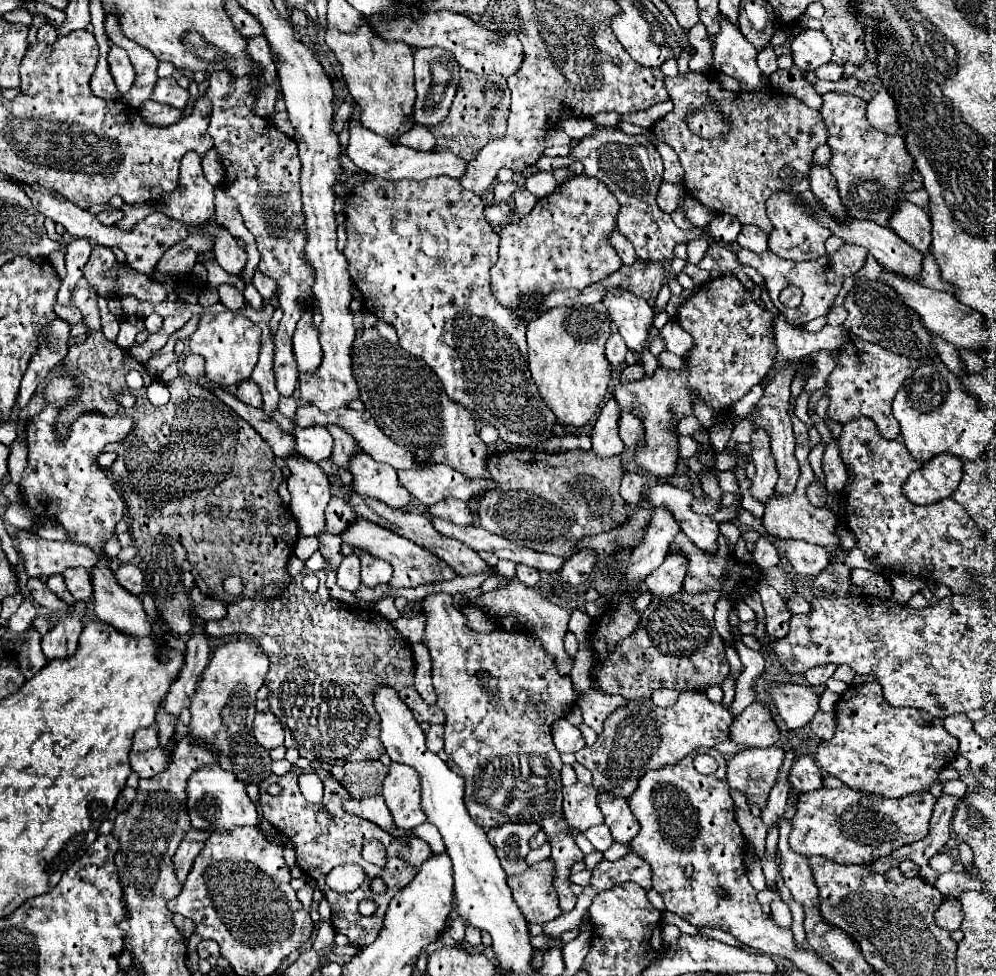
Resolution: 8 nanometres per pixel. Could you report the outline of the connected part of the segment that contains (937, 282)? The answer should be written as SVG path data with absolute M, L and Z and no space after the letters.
M925 252L925 254L923 254L919 284L927 286L927 288L933 288L933 290L953 292L953 286L951 286L951 284L945 284L945 282L939 278L939 268L937 268L937 262L935 262L935 258L933 258L931 252Z

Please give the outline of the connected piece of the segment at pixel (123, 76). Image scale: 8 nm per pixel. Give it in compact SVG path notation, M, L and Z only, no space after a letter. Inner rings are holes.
M111 46L109 50L109 66L111 66L111 74L115 78L115 84L117 84L117 90L121 94L125 94L131 84L133 84L133 78L135 78L135 68L127 56L127 52L119 46Z

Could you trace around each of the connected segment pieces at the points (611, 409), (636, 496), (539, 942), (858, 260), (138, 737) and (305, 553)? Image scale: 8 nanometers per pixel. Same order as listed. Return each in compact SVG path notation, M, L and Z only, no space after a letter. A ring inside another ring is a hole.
M609 398L591 430L591 444L593 444L591 450L599 458L609 458L609 456L621 454L625 448L623 440L617 434L619 412L621 412L619 406L615 406L615 402L611 402L611 398Z
M625 472L621 478L621 496L627 504L639 504L643 500L643 478L635 472Z
M544 934L531 938L531 945L535 949L551 949L554 947L561 948L560 939L551 939Z
M843 244L835 254L829 254L831 272L837 276L855 276L865 266L867 250L861 246Z
M149 726L149 728L143 728L143 730L135 732L135 738L133 738L133 750L135 752L145 752L145 750L151 750L155 746L159 746L157 728Z
M299 538L299 542L297 542L297 546L295 546L295 554L305 562L315 550L319 548L319 542L317 542L317 538Z

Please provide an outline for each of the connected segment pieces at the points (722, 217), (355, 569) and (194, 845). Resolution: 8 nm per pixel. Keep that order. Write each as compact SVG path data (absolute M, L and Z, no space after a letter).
M719 214L709 222L709 236L719 242L719 244L731 244L737 240L737 234L741 232L741 224L737 218L727 216L727 214Z
M349 554L343 558L337 570L337 584L349 592L355 592L359 588L361 578L359 578L359 556L357 554Z
M189 830L189 834L185 834L183 842L179 844L179 850L175 852L175 858L173 858L173 866L175 866L175 874L177 874L177 878L179 878L181 884L187 878L187 874L191 872L193 862L197 858L197 854L201 852L201 848L203 848L203 844L205 844L207 838L209 838L207 832Z

